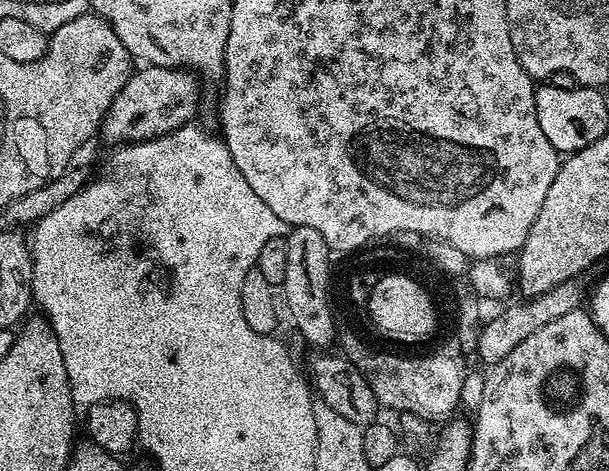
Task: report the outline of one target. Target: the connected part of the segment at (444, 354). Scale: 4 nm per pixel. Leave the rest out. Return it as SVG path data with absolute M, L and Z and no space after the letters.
M341 333L338 338L343 357L350 359L354 368L366 376L366 384L370 384L376 401L385 411L397 410L400 416L411 416L428 424L440 424L451 419L457 413L456 405L464 394L469 359L459 345L453 345L440 346L433 354L403 358L400 354L383 354L380 350L371 350L356 334Z

